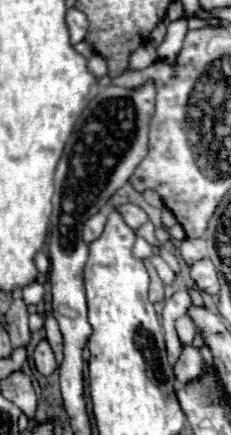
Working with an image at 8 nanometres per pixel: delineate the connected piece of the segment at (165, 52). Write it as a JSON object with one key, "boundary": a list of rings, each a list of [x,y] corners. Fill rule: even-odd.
{"boundary":[[[182,18],[182,20],[176,20],[176,22],[170,22],[170,24],[168,24],[166,38],[164,38],[164,42],[156,48],[156,52],[158,52],[158,56],[160,56],[162,60],[166,60],[166,62],[174,62],[174,60],[176,60],[176,54],[180,52],[182,40],[184,40],[184,36],[186,36],[186,32],[188,32],[186,22],[188,22],[188,20]]]}

